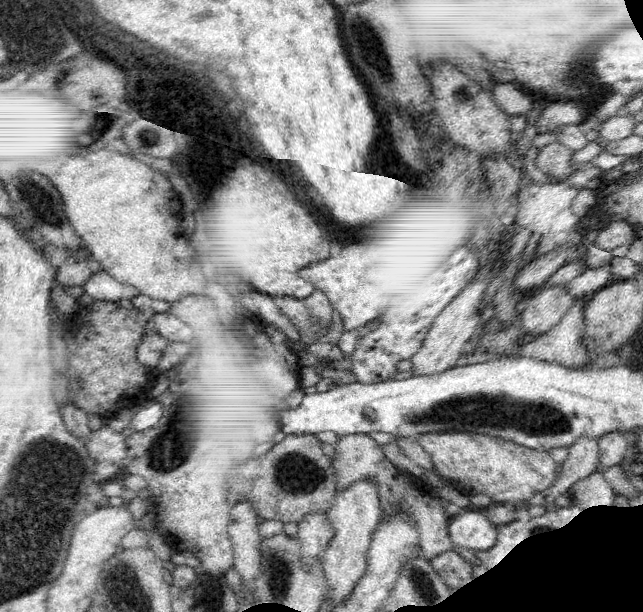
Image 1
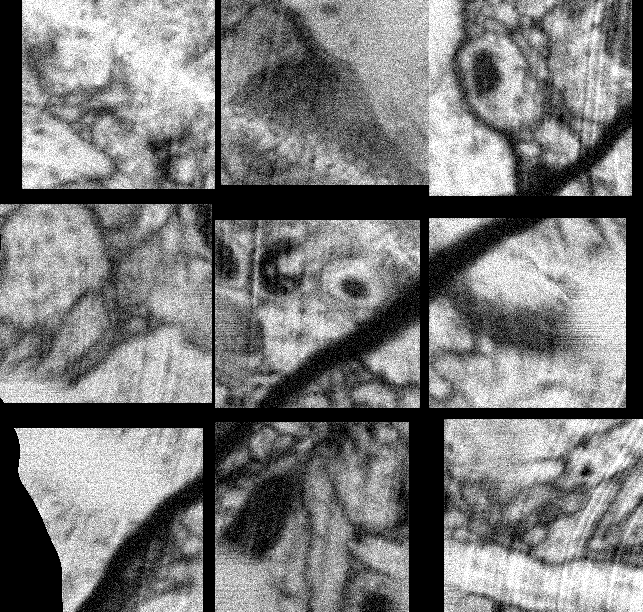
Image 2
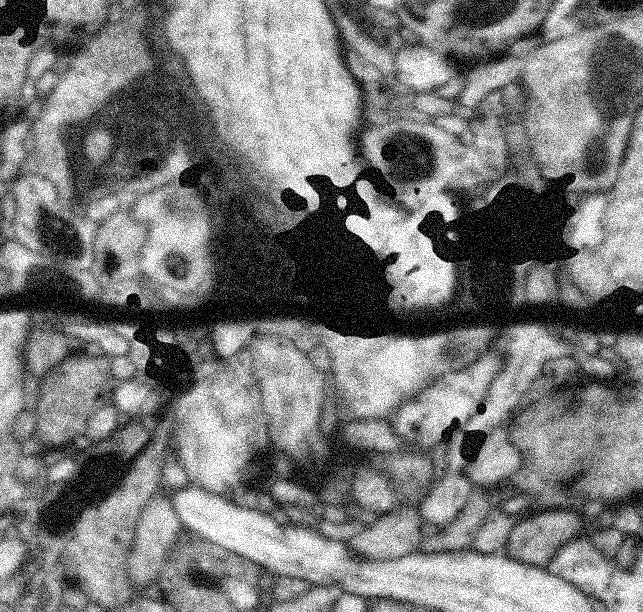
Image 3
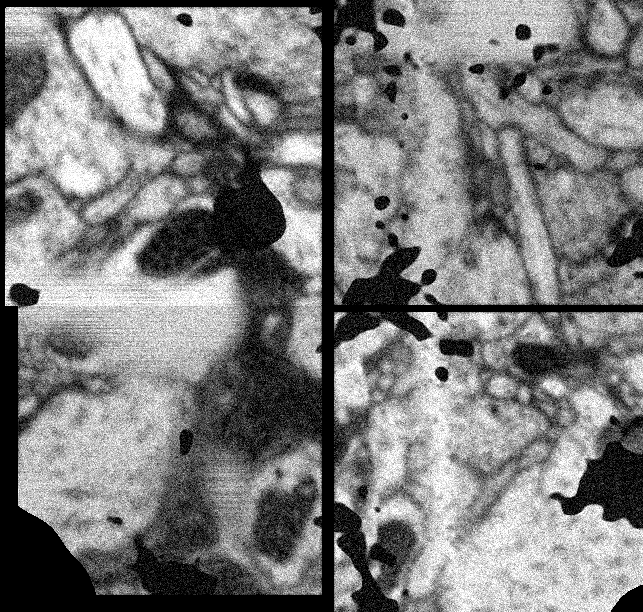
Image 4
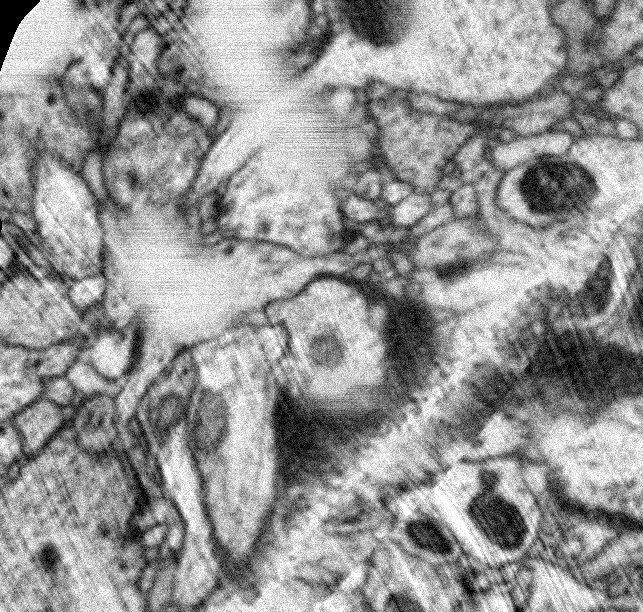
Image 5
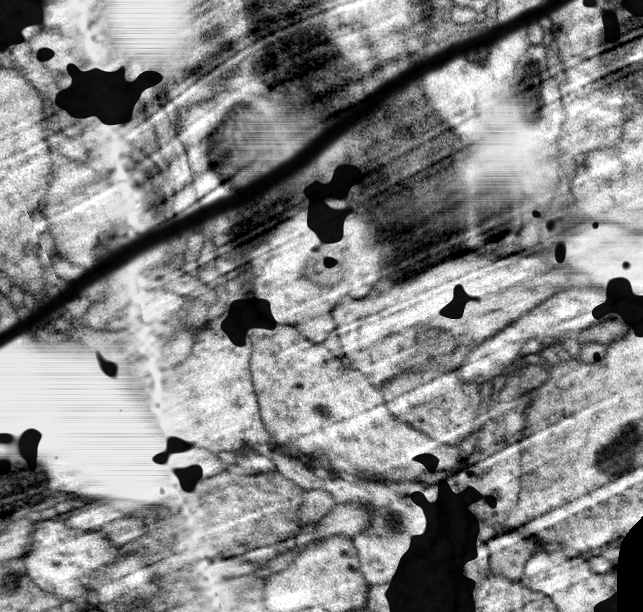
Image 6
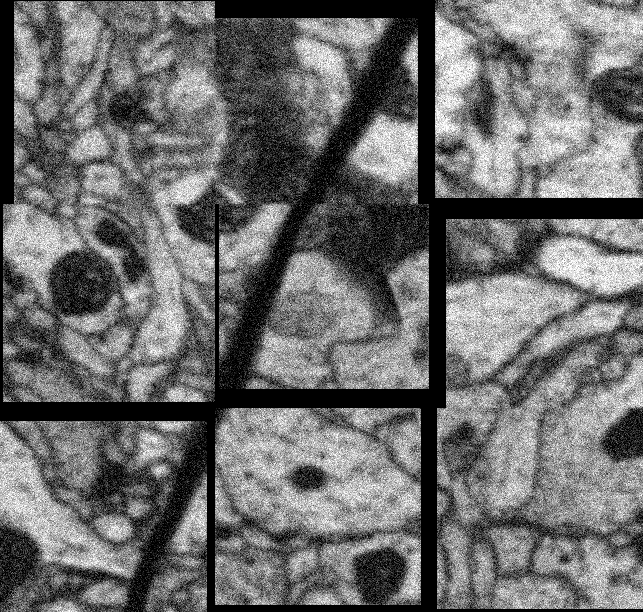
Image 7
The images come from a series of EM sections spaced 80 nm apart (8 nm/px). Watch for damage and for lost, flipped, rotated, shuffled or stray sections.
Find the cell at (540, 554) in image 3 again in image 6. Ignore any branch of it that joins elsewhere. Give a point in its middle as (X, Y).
(508, 553)

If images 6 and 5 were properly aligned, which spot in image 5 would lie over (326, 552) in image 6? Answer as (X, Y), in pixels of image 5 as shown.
(100, 255)

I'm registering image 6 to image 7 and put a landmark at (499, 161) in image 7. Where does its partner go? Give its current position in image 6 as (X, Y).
(537, 151)

